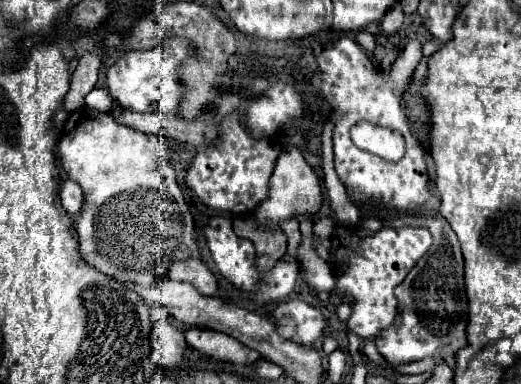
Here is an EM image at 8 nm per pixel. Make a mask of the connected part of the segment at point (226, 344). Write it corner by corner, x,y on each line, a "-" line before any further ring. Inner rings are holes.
193,326
193,328
187,328
185,338
187,338
189,346
193,346
201,354
207,354
217,360
225,360
225,362
233,362
233,364
255,364
263,358
255,350
245,348
241,342
237,342
231,336
225,336
221,332

